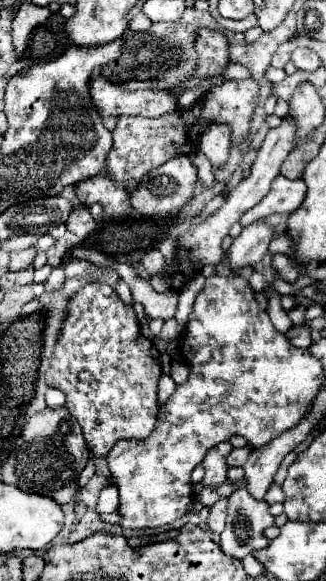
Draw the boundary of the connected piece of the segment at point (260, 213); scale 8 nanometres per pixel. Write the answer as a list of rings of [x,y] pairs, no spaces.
[[[278,175],[272,181],[268,195],[256,207],[248,209],[242,215],[240,223],[246,227],[246,225],[254,223],[256,219],[266,219],[268,215],[274,215],[274,213],[292,213],[304,201],[304,195],[306,195],[306,185],[300,179],[290,181],[282,175]]]

